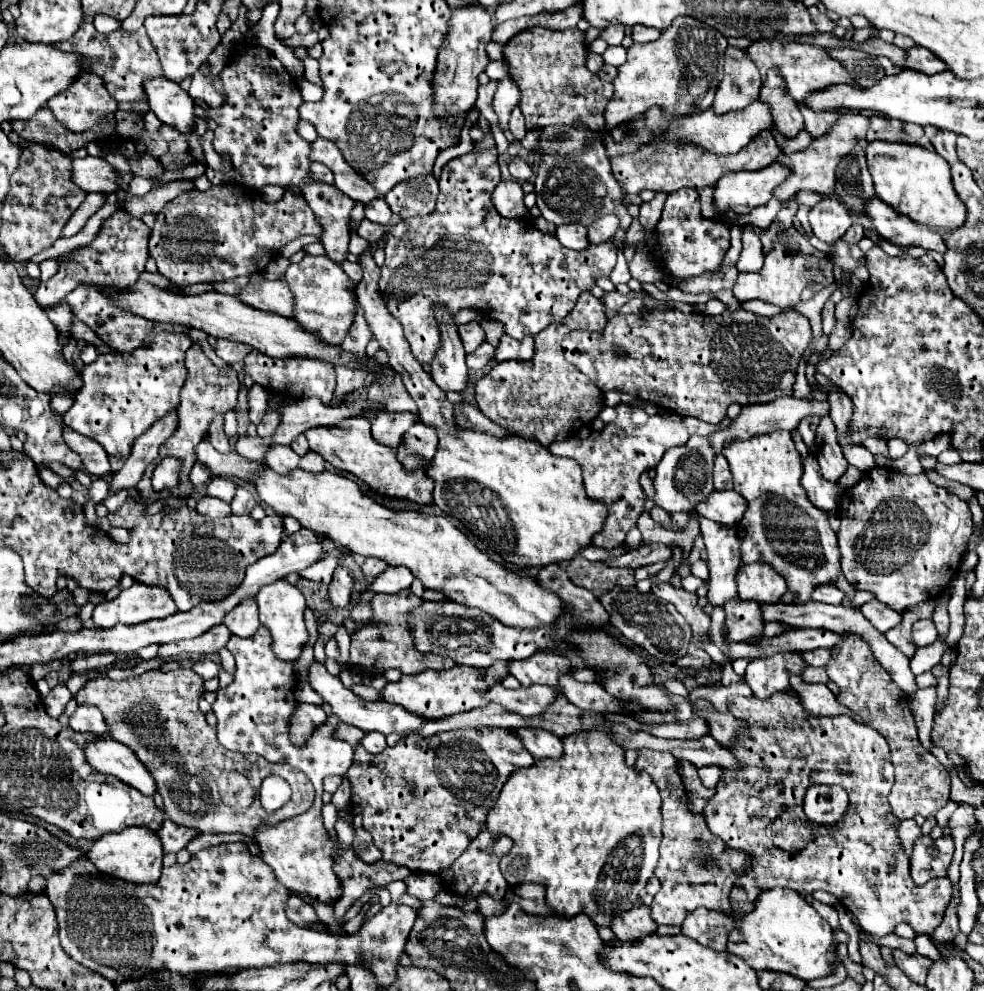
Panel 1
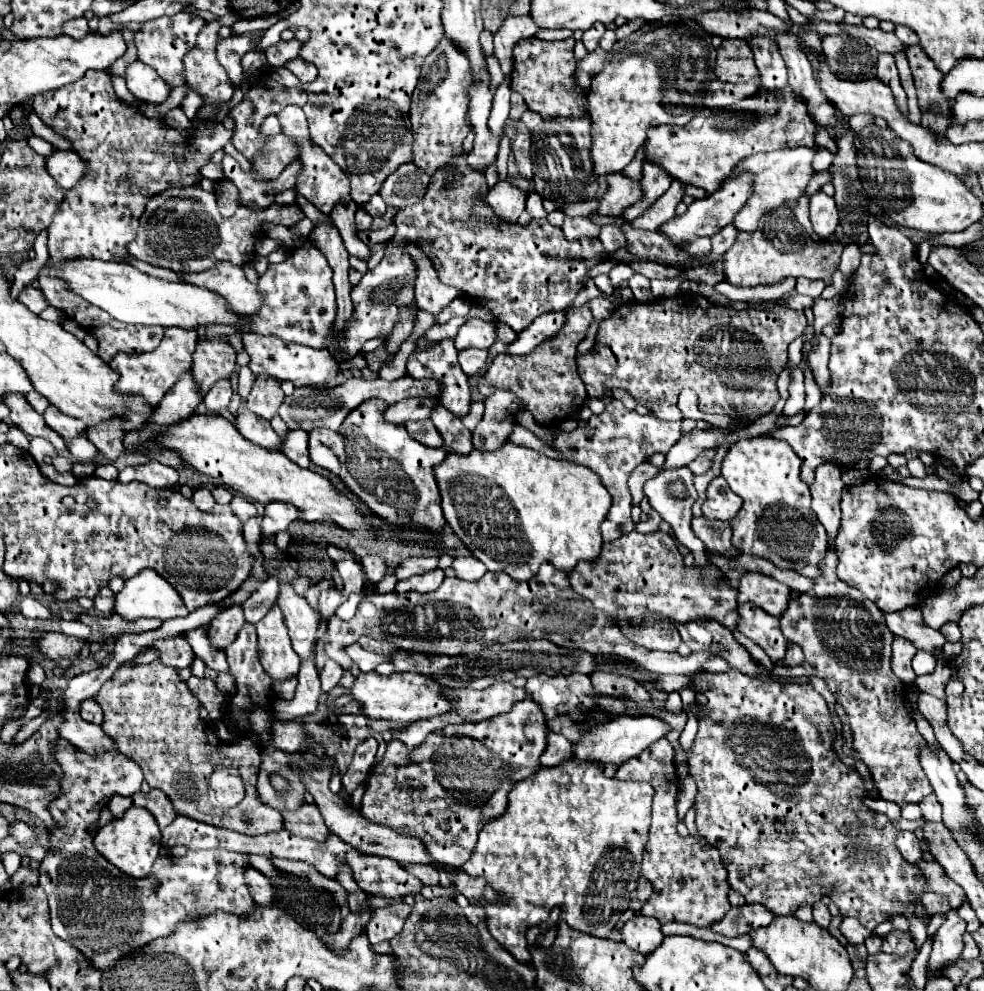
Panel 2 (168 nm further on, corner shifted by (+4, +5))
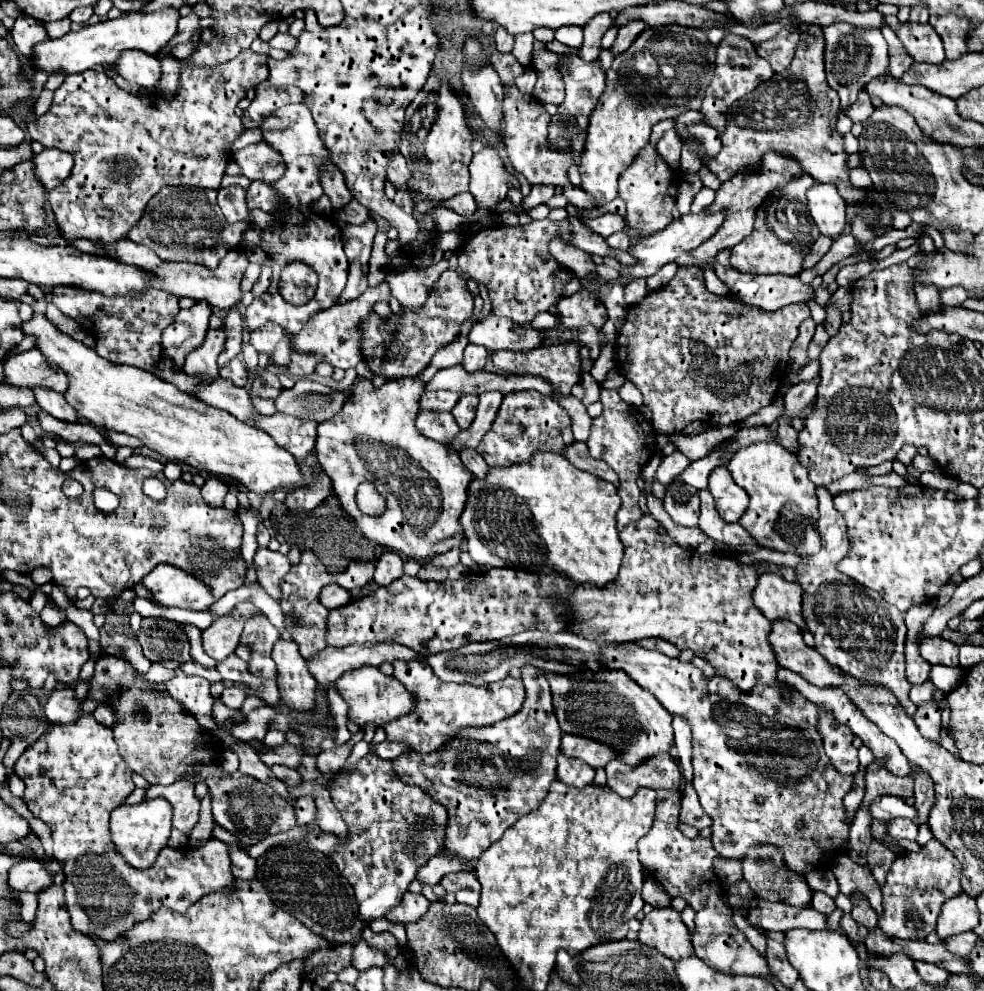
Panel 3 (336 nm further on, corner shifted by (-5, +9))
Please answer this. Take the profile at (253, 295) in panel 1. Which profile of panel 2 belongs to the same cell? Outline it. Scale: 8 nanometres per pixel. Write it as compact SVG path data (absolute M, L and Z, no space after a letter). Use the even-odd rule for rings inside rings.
M217 262L211 270L199 274L179 272L179 276L187 284L203 286L219 294L227 300L227 306L231 306L231 310L235 310L237 314L249 316L261 308L261 296L257 292L257 286L245 278L243 268L231 262Z

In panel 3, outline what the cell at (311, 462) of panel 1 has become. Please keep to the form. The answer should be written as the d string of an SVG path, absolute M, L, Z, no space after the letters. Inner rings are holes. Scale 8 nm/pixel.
M276 412L274 416L256 414L256 422L260 430L268 432L276 440L276 444L294 454L298 460L304 460L314 450L316 422L312 420L300 420Z

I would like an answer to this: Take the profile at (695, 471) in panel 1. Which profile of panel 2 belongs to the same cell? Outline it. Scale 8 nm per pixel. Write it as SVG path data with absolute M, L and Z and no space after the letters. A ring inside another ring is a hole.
M689 468L659 472L655 478L647 480L647 484L645 484L645 494L647 494L647 498L649 498L651 508L657 510L657 512L661 514L661 518L671 524L671 528L673 528L673 532L675 532L675 538L677 538L685 548L689 548L689 550L693 552L695 562L697 562L699 566L703 566L705 562L709 562L707 556L705 556L705 546L703 546L703 542L701 542L701 540L693 534L693 530L691 530L691 518L693 518L691 506L693 506L693 502L697 500L697 490L695 490L695 486L693 486L693 472L691 472Z

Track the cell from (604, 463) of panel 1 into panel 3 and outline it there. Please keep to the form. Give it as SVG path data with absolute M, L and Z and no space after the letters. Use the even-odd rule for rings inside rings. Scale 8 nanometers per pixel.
M602 388L600 400L604 404L604 412L602 412L602 416L594 418L586 446L588 446L592 458L604 460L620 478L618 494L622 498L622 506L618 510L618 530L624 530L630 522L636 522L642 518L642 510L638 506L640 488L638 488L636 480L638 480L646 460L652 458L656 452L656 430L650 424L650 420L646 420L638 408L624 404L616 390ZM640 460L642 460L642 466L640 466Z

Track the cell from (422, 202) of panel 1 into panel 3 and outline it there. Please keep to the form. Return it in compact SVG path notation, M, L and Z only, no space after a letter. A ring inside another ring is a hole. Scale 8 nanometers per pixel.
M398 152L394 154L390 166L388 166L388 180L396 186L396 190L410 190L408 188L408 180L412 178L412 172L406 164L406 158Z

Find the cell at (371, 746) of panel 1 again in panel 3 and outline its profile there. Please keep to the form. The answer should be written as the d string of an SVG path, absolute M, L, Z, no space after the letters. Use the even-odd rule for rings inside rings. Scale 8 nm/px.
M380 742L380 744L370 744L370 754L376 754L378 758L386 758L386 760L392 760L396 756L400 756L400 752L404 752L406 746L400 746L398 742Z

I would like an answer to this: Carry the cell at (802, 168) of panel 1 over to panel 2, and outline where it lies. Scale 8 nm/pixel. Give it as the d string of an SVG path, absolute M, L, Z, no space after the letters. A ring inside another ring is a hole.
M799 146L799 148L783 148L783 150L775 150L775 152L767 152L767 154L751 154L743 162L739 162L739 166L733 170L731 178L737 178L743 172L751 172L755 176L755 180L753 180L753 194L745 202L743 210L739 210L739 214L735 214L733 226L743 232L753 232L757 228L759 218L765 212L775 210L785 200L797 200L801 196L801 192L807 188L807 184L811 182L811 178L815 176L813 168L811 168L811 160L815 154L817 154L815 148Z

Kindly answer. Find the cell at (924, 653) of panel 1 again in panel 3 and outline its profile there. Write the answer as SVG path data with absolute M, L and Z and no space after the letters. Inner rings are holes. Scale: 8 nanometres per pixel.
M932 666L932 668L930 668L930 678L932 678L932 682L936 684L938 690L942 690L942 692L946 692L946 694L952 692L952 690L958 686L960 676L962 676L960 668L950 668L950 666Z

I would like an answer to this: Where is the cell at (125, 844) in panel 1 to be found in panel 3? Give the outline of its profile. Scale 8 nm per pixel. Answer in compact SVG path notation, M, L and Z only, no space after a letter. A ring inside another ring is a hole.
M164 798L142 800L140 804L134 804L134 806L124 804L116 808L110 818L112 842L118 854L122 854L124 860L138 870L146 870L156 862L158 852L166 846L170 838L170 830L172 830L172 806Z

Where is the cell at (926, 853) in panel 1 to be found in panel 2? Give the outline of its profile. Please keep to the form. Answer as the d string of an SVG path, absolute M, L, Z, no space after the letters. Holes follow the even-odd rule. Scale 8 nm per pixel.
M899 832L895 838L895 846L909 864L921 860L921 842L915 838L913 832Z

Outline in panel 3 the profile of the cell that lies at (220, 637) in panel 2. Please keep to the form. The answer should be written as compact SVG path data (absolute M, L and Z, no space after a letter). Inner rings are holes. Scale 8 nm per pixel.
M234 616L218 618L212 626L208 626L208 630L202 632L206 654L212 656L216 662L232 654L240 642L244 624L246 624L244 618L234 618Z

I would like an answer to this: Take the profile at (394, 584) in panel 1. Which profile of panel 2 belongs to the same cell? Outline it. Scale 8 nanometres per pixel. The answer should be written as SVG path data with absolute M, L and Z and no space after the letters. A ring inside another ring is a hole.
M421 556L421 558L407 558L405 562L401 562L397 568L395 568L395 576L399 580L405 580L405 578L411 578L415 574L425 574L425 572L431 572L439 564L439 558L437 556Z

